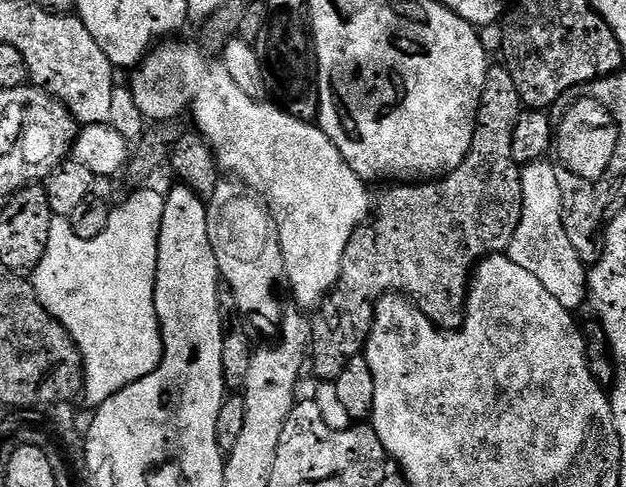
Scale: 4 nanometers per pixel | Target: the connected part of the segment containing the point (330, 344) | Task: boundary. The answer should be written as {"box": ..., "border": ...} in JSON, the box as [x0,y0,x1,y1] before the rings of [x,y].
{"box":[309,64,525,382],"border":[[[492,64],[487,70],[487,88],[484,89],[483,98],[479,104],[479,122],[475,125],[475,138],[469,147],[469,155],[461,163],[461,167],[457,167],[453,172],[448,173],[447,176],[433,181],[426,183],[399,183],[391,187],[396,189],[389,190],[380,201],[378,198],[377,213],[379,209],[379,217],[372,216],[370,220],[360,225],[358,231],[352,235],[349,247],[343,256],[343,266],[341,267],[339,281],[334,289],[323,298],[323,303],[318,306],[311,323],[309,365],[310,368],[311,365],[315,368],[315,373],[320,377],[318,379],[320,382],[335,382],[341,375],[341,371],[345,371],[345,363],[349,363],[349,359],[360,356],[366,350],[367,340],[371,338],[371,328],[375,322],[375,304],[389,293],[398,293],[410,299],[419,306],[419,310],[434,325],[438,325],[441,329],[454,331],[462,327],[463,320],[467,314],[467,290],[471,288],[471,278],[475,266],[487,257],[506,254],[508,247],[513,243],[513,235],[521,223],[521,215],[523,214],[523,192],[521,191],[523,175],[521,167],[513,159],[513,127],[517,127],[517,119],[523,114],[525,106],[523,100],[519,97],[517,83],[513,83],[513,75],[509,75],[506,64],[498,64]]]}

